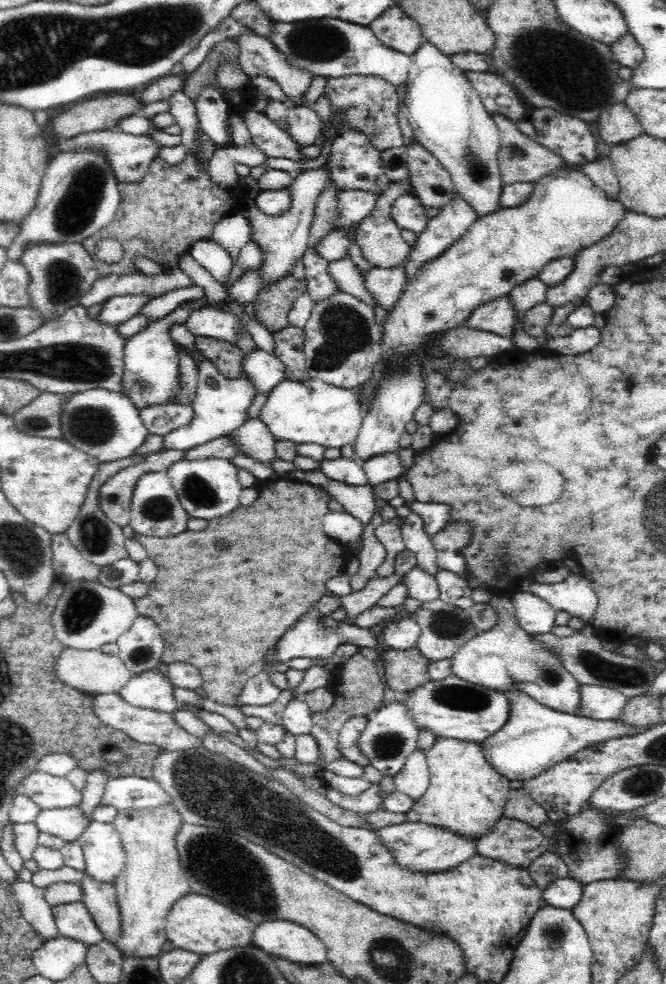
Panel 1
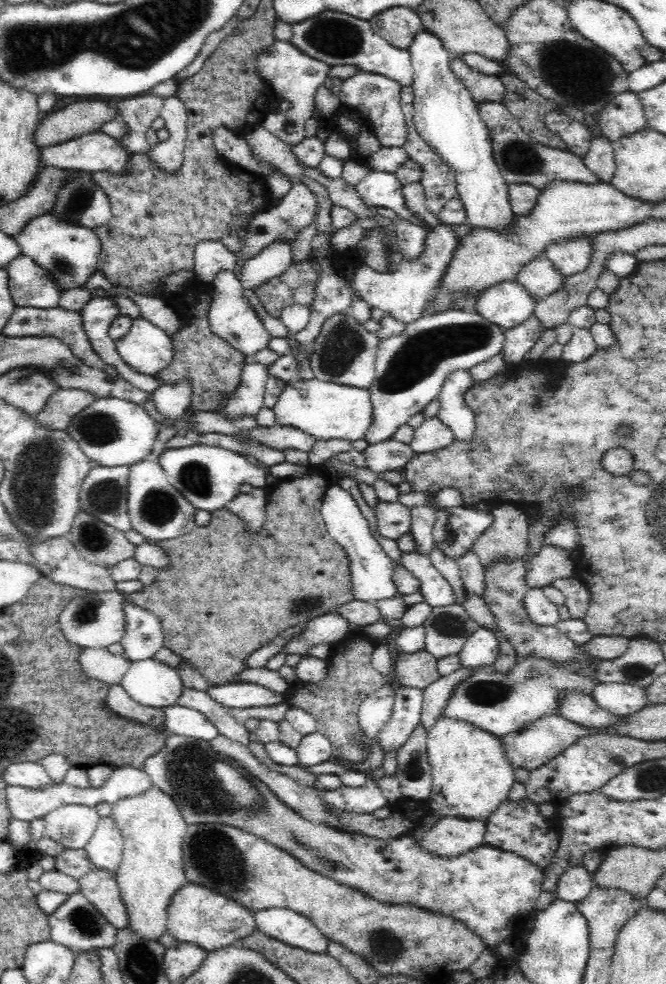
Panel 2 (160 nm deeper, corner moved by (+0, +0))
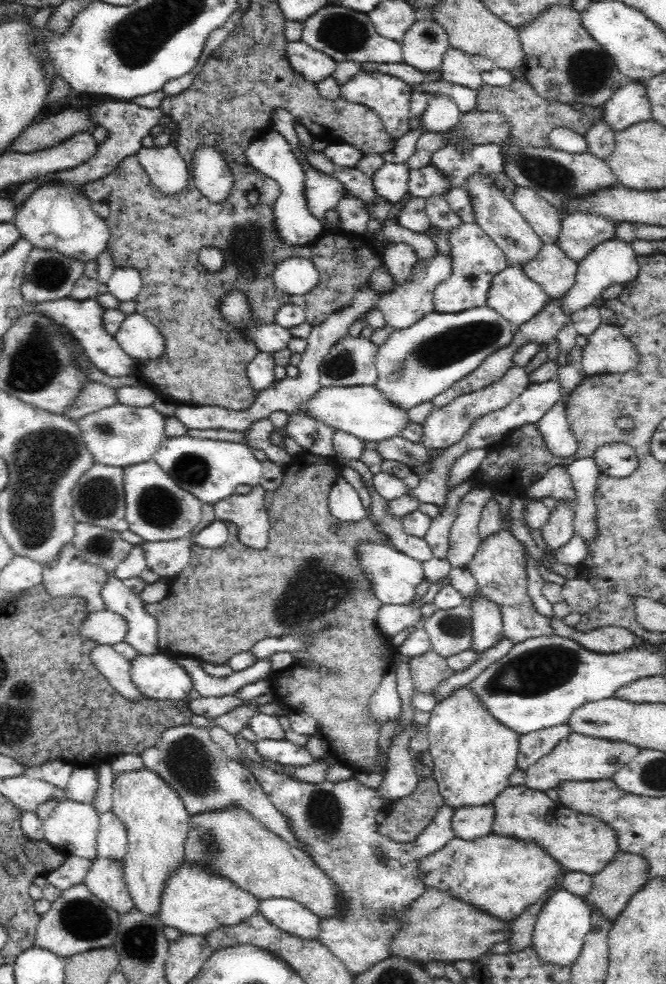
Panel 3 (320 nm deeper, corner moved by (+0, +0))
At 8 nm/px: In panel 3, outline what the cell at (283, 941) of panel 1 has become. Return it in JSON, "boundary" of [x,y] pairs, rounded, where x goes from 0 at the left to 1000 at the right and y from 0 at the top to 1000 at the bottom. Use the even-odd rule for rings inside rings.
{"boundary":[[[428,911],[390,915],[387,926],[432,949],[447,953],[477,954],[482,934],[446,915]]]}

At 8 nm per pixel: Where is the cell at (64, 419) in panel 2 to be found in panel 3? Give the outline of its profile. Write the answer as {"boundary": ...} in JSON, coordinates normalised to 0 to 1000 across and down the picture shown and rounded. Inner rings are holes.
{"boundary":[[[135,387],[113,404],[110,414],[98,419],[98,424],[116,429],[131,421],[156,414],[171,413],[174,410],[180,410],[174,394]]]}

